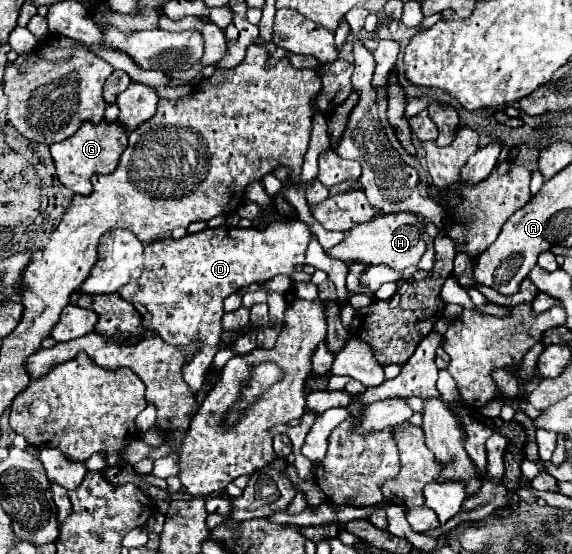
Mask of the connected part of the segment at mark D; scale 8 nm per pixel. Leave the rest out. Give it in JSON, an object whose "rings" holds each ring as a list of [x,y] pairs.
{"rings":[[[272,221],[266,229],[222,225],[200,233],[188,233],[182,239],[156,239],[146,245],[146,261],[140,279],[126,283],[118,293],[130,303],[142,303],[152,313],[152,327],[168,345],[186,351],[188,345],[200,343],[200,351],[182,367],[182,379],[198,393],[220,349],[222,301],[250,283],[264,283],[280,273],[292,277],[292,273],[304,265],[308,243],[310,227],[304,221]]]}

